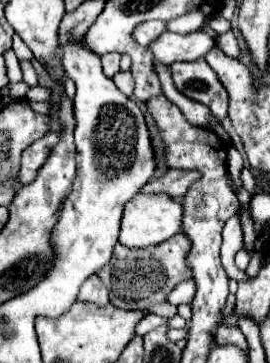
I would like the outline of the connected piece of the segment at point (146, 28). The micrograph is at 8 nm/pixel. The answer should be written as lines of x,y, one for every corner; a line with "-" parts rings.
147,21
135,29
135,39
143,45
151,45
165,31
167,31
167,27
163,21

